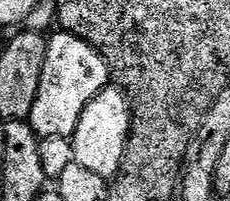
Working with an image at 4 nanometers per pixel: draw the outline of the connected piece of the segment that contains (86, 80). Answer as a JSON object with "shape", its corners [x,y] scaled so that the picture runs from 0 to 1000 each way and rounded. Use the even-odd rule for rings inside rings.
{"shape":[[[265,154],[239,159],[239,184],[222,179],[200,214],[200,269],[191,274],[191,353],[174,368],[174,453],[157,453],[157,512],[139,512],[139,552],[130,557],[130,627],[161,682],[296,682],[322,677],[330,652],[330,612],[348,612],[348,572],[365,572],[365,532],[383,532],[383,512],[400,512],[400,493],[417,493],[417,473],[435,473],[435,453],[452,453],[483,418],[487,368],[474,333],[461,328],[461,299],[383,214],[365,214],[365,194],[348,194],[309,164]]]}

